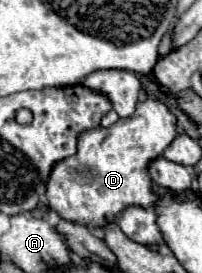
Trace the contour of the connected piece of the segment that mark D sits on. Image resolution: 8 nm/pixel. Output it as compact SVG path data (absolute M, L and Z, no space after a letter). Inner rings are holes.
M139 100L131 118L121 118L111 128L99 126L95 130L85 130L79 138L77 154L55 164L47 182L49 208L63 220L105 228L107 224L115 224L119 214L129 206L155 206L159 194L153 190L149 164L161 158L175 138L175 114L159 100Z

